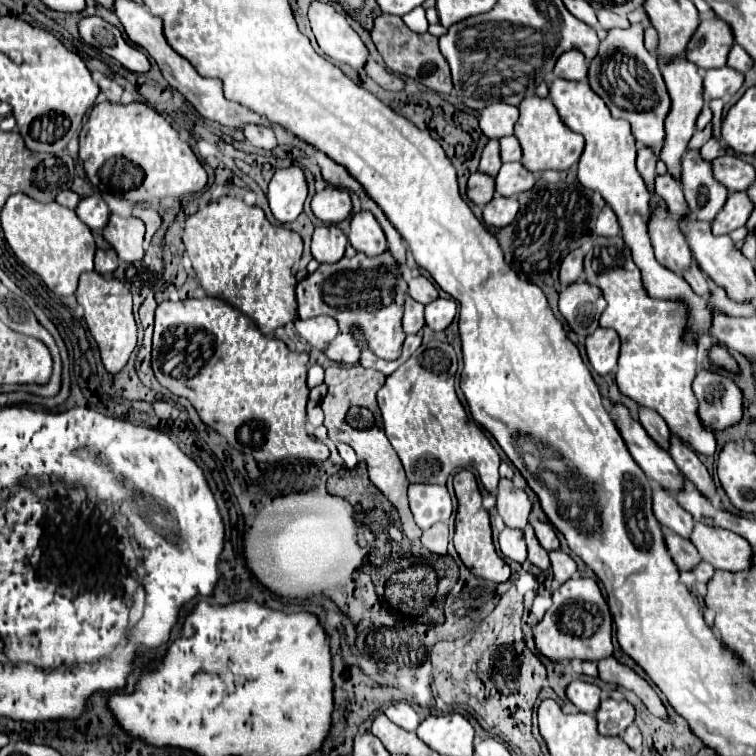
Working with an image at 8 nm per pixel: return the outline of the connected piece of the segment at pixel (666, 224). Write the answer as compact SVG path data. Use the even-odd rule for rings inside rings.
M667 210L653 212L649 222L649 234L659 264L663 264L675 274L683 274L687 268L691 268L691 250L677 226L677 220L669 218Z

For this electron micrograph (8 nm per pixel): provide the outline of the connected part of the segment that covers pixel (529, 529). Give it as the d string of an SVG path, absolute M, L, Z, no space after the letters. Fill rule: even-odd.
M527 524L527 526L523 528L523 534L525 534L527 550L529 550L529 562L535 564L535 566L541 568L541 570L547 570L547 568L549 568L549 554L547 554L547 550L543 550L541 544L537 542L535 532L533 532L533 526Z

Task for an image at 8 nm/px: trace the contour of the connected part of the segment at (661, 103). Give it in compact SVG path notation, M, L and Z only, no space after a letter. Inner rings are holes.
M633 24L627 30L609 30L609 36L601 40L597 58L589 62L589 84L605 100L613 118L631 124L637 144L651 148L659 156L665 144L665 118L671 110L671 98L657 58L643 46L643 32L645 24Z

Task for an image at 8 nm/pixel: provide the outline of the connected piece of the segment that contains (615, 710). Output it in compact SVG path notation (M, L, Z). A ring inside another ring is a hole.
M605 698L601 700L601 706L597 710L597 722L599 722L599 734L603 736L621 736L627 726L631 726L635 720L635 708L627 700L613 700Z

